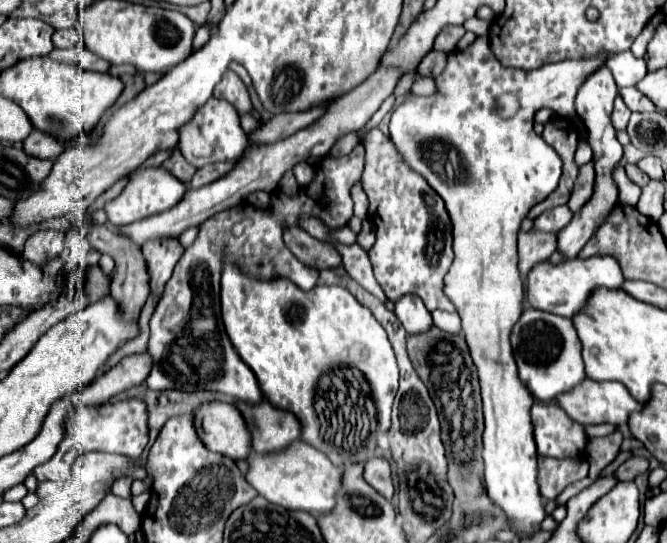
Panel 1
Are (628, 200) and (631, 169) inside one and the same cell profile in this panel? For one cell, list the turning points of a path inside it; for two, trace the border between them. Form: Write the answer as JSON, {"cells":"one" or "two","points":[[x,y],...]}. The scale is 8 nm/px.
{"cells":"two","points":[[625,168],[628,178],[632,182],[634,182],[634,184],[640,186],[641,189]]}

